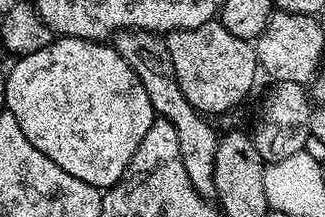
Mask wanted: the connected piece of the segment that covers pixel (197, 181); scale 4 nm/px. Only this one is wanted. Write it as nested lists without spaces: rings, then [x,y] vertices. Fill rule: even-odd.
[[[131,28],[118,32],[112,37],[111,44],[127,62],[127,66],[135,70],[139,82],[143,82],[143,90],[147,90],[147,98],[151,98],[154,113],[175,126],[179,154],[183,154],[183,167],[187,170],[187,178],[191,178],[191,186],[195,186],[204,200],[212,201],[215,197],[215,150],[219,132],[213,129],[214,121],[195,110],[195,106],[187,102],[183,90],[179,90],[179,78],[175,78],[175,66],[171,66],[171,50],[167,50],[165,36]]]

